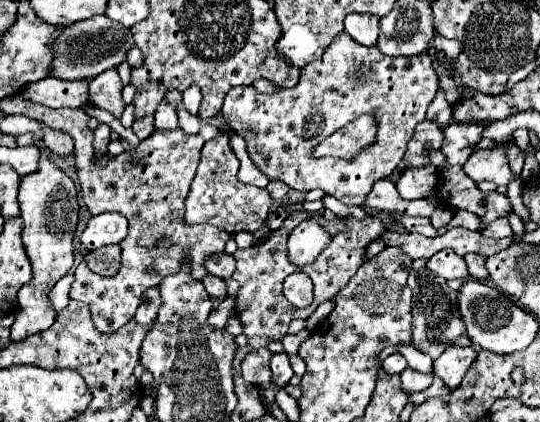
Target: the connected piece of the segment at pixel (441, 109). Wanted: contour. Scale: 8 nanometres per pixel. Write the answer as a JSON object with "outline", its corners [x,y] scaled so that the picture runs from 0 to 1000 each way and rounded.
{"outline":[[[809,218],[806,237],[794,246],[794,261],[791,261],[791,284],[809,289],[817,303],[824,303],[824,299],[839,284],[835,251],[828,246],[828,237],[824,237],[820,218]]]}

